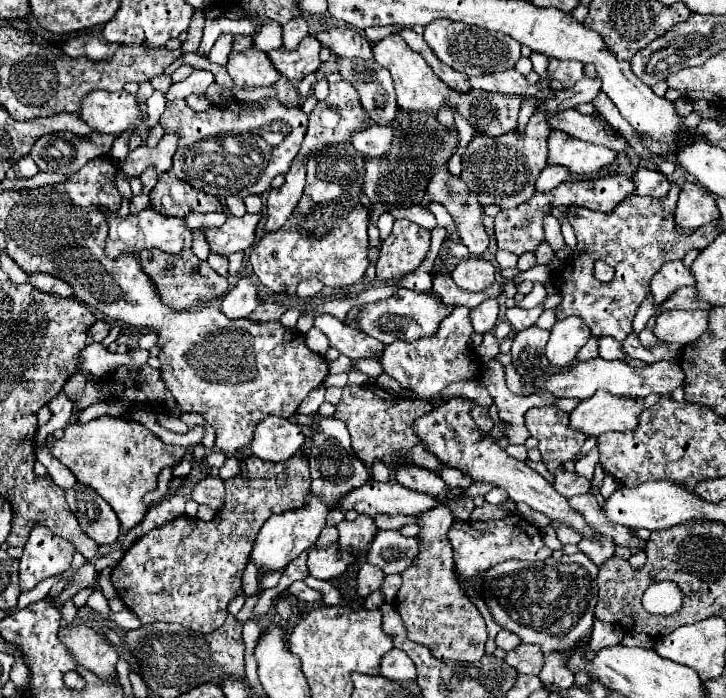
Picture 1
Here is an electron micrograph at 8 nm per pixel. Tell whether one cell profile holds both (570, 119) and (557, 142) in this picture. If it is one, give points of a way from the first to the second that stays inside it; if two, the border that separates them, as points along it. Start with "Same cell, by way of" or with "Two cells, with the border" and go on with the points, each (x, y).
Two cells, with the border (551, 129), (568, 133), (569, 136), (575, 137), (577, 140), (608, 146), (608, 149), (613, 149), (617, 154)

